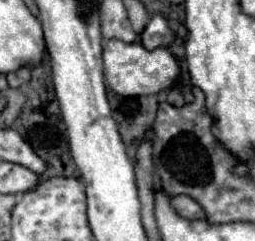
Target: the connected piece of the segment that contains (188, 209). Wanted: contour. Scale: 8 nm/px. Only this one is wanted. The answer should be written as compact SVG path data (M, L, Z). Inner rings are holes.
M175 196L175 198L171 198L171 204L187 220L203 220L205 218L205 210L189 196Z

